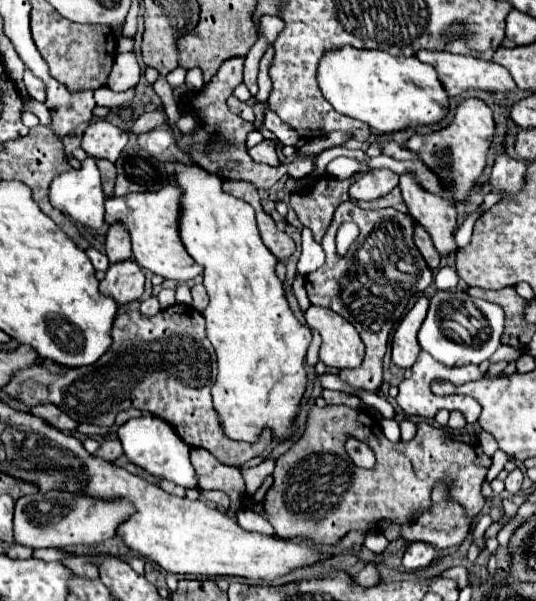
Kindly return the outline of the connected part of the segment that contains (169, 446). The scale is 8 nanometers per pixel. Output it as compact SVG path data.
M152 414L132 418L126 424L118 428L118 438L122 442L124 454L128 456L130 462L136 466L144 468L152 476L162 476L168 478L184 488L194 488L196 486L196 476L194 476L194 466L190 462L190 446L174 432L172 424L164 422L162 418L156 418Z

